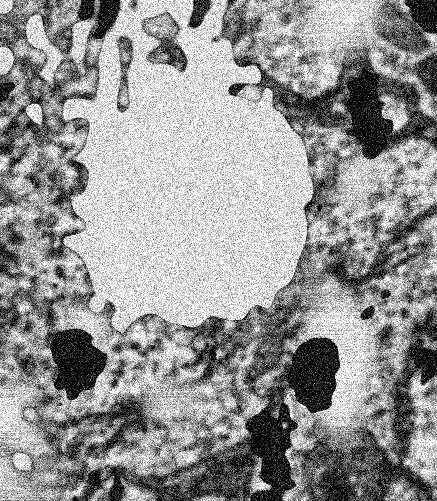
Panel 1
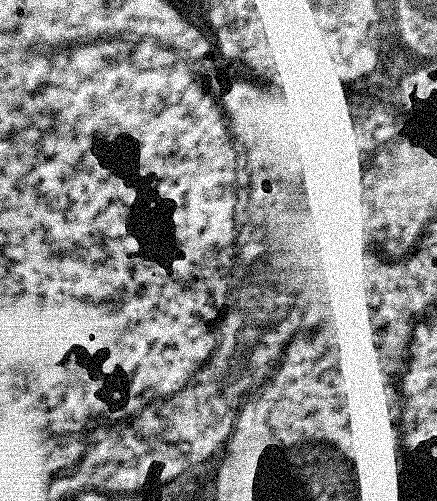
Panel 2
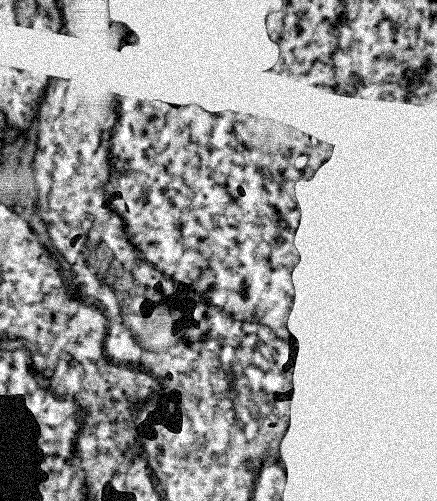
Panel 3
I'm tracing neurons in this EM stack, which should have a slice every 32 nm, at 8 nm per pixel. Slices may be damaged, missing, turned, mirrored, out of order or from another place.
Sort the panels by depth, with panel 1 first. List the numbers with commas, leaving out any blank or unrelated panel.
1, 2, 3

